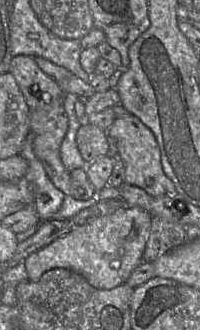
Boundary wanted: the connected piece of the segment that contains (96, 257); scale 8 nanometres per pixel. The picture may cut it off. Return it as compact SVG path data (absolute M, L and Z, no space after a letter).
M122 207L112 214L76 226L23 261L28 280L37 282L48 270L64 268L82 275L97 289L109 290L126 283L133 270L142 262L151 218L143 208Z

